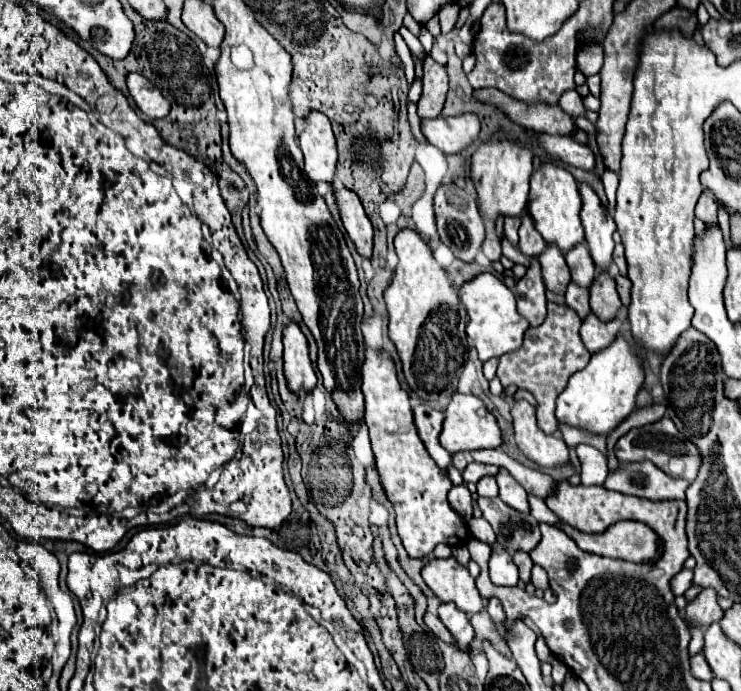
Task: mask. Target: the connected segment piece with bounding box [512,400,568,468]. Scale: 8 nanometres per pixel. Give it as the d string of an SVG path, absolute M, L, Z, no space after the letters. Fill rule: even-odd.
M520 400L512 408L516 444L520 452L540 468L558 468L568 464L568 446L560 434L546 436L538 424L534 406Z

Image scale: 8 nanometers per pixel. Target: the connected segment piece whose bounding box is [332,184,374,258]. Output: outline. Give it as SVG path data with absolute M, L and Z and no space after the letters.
M332 184L332 188L334 188L336 206L338 206L338 212L340 212L340 218L342 218L342 224L344 224L344 228L346 228L348 236L350 236L352 242L356 244L360 256L368 256L368 258L370 258L370 254L372 254L372 232L374 232L374 230L372 230L370 218L364 214L364 208L362 208L360 198L358 198L356 194L352 194L352 190L348 190L348 188L336 188L334 184Z

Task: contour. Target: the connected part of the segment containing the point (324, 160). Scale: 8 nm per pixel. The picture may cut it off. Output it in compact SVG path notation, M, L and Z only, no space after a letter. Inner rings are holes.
M308 112L304 116L304 130L298 136L298 144L304 154L304 168L308 178L330 184L338 160L330 120L320 112Z

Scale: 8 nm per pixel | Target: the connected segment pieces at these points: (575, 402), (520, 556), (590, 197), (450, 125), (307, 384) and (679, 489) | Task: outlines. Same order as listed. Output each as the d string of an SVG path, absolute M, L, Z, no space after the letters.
M618 336L608 348L592 354L588 366L568 380L566 390L556 400L558 424L586 430L588 434L608 436L618 424L622 424L636 408L636 392L644 382L644 370L632 346Z
M516 550L512 558L513 562L516 562L518 570L520 570L520 580L528 584L528 582L530 582L530 570L532 570L534 562L532 562L532 560L530 560L530 556L528 556L526 552L522 552L522 550Z
M580 184L580 196L582 196L580 218L586 232L586 246L598 270L608 272L608 266L612 264L612 250L614 250L612 234L616 230L616 224L590 186Z
M460 114L452 118L422 120L422 132L432 146L446 154L456 154L474 144L480 134L480 118L476 114Z
M288 322L284 328L284 378L290 392L312 392L316 374L308 356L308 342L298 324Z
M652 462L622 464L614 474L608 474L604 486L624 494L634 494L650 500L686 500L690 484L682 478L672 478Z

